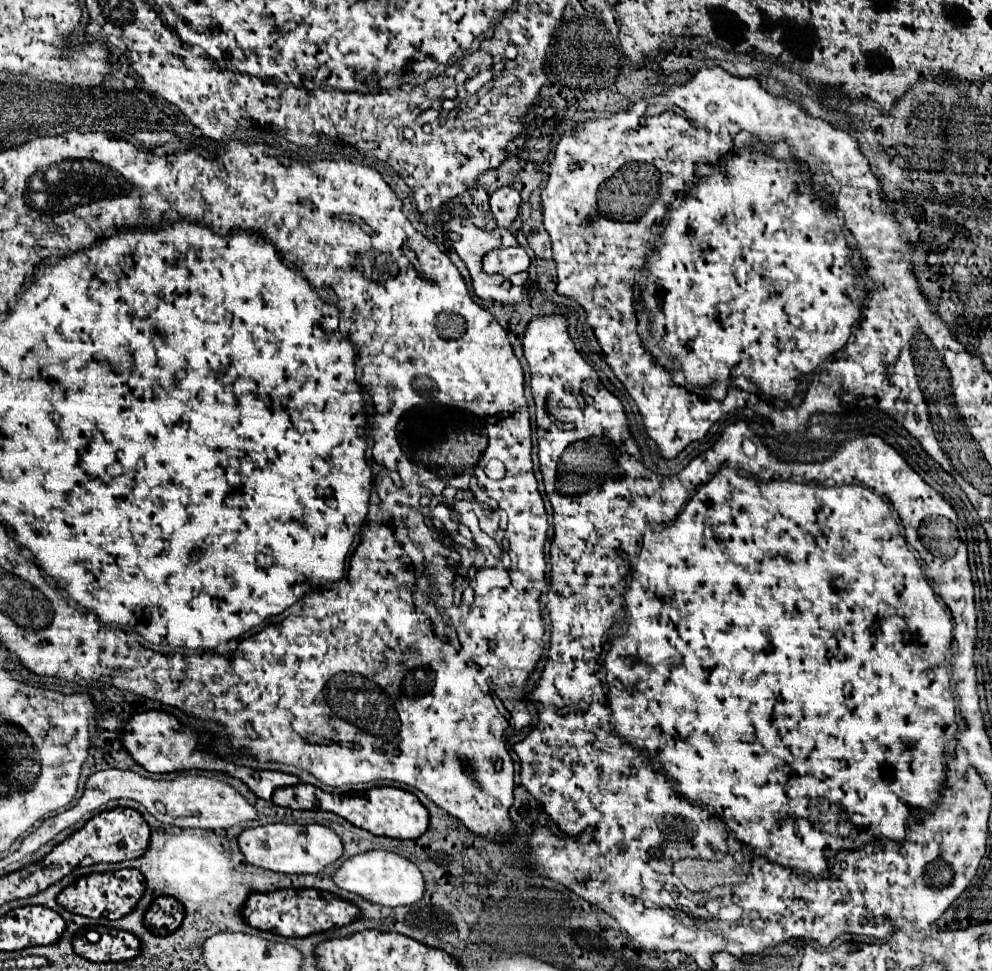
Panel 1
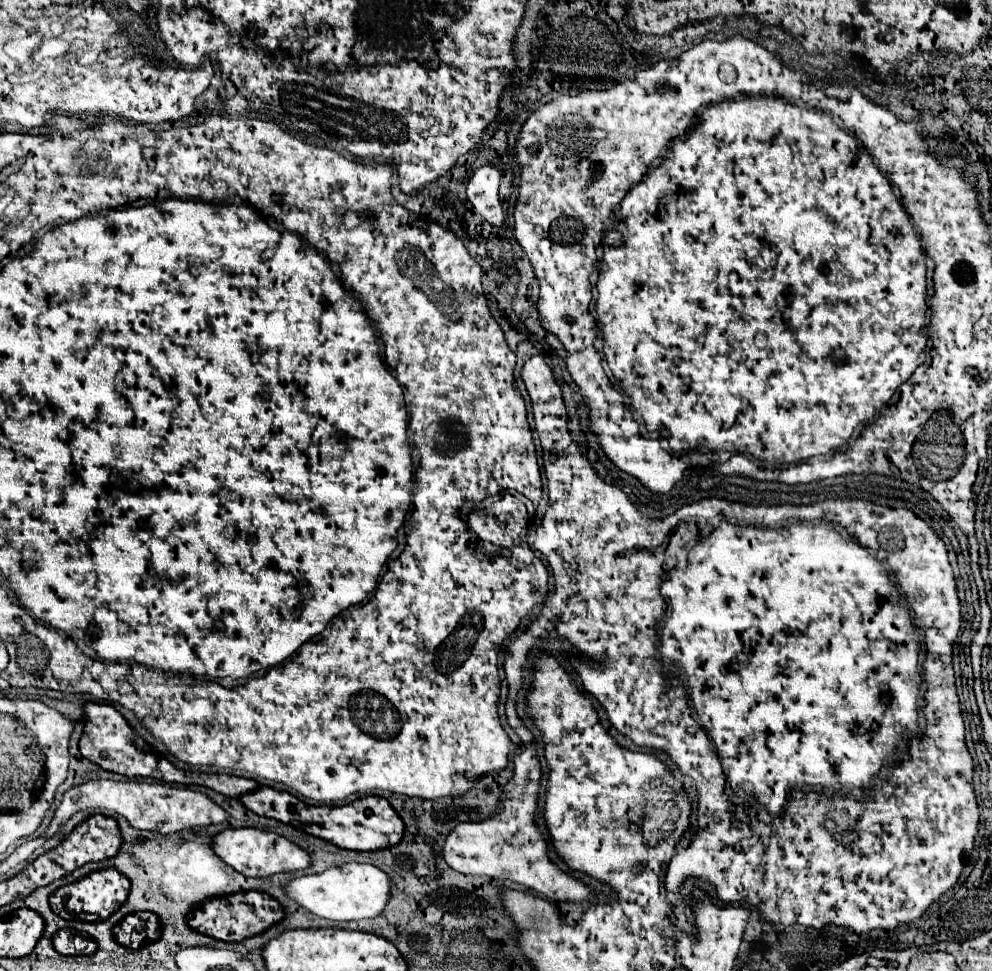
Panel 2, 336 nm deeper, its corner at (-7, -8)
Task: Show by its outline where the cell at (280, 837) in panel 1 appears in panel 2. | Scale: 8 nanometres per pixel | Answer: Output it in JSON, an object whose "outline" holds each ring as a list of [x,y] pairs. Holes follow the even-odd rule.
{"outline":[[[225,828],[223,832],[213,836],[213,852],[229,864],[233,870],[245,874],[245,876],[271,876],[279,872],[293,872],[303,870],[311,864],[311,858],[305,850],[301,850],[297,844],[289,842],[287,838],[275,834],[275,832],[263,832],[257,828]]]}

